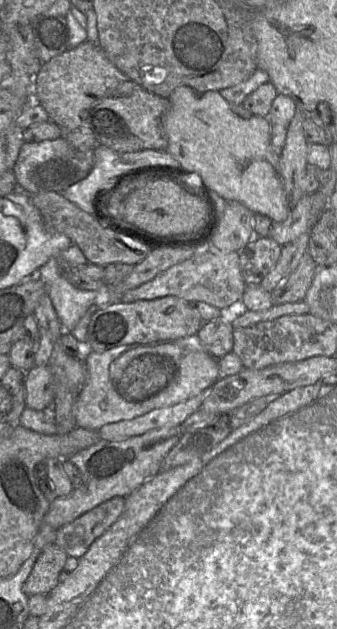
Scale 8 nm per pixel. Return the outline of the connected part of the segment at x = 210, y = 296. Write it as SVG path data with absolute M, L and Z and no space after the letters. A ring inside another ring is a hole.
M211 245L209 251L178 263L159 273L152 280L127 290L119 301L131 303L175 296L187 302L201 301L223 309L241 300L246 287L240 269L240 252L222 253Z

